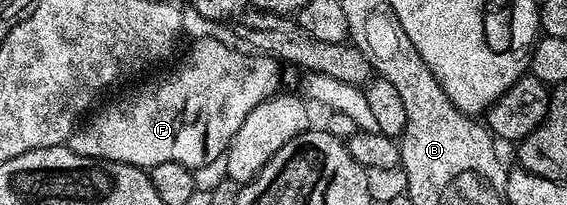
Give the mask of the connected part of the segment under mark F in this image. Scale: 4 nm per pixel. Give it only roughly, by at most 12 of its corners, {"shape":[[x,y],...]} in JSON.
{"shape":[[201,38],[78,125],[102,162],[195,171],[278,93],[276,58]]}

